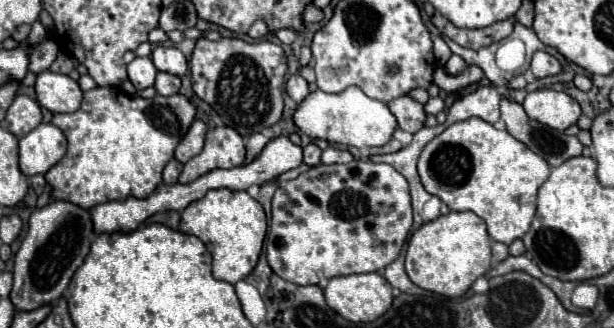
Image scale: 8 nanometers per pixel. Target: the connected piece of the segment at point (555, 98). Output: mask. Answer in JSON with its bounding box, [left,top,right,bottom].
[523,89,581,131]

